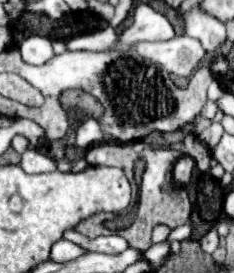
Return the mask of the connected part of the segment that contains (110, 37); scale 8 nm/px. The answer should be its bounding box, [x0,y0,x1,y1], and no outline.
[66,25,118,51]

